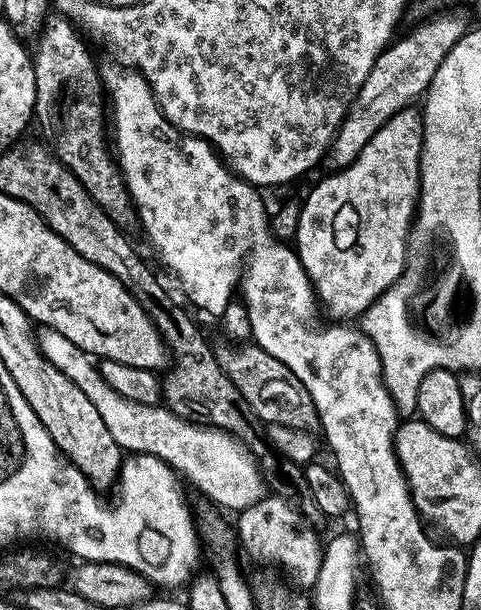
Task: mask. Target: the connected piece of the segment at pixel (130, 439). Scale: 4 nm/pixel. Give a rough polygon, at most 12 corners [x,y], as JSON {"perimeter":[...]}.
{"perimeter":[[63,333],[37,348],[87,393],[122,452],[154,455],[210,504],[240,513],[266,494],[228,431],[127,401]]}

